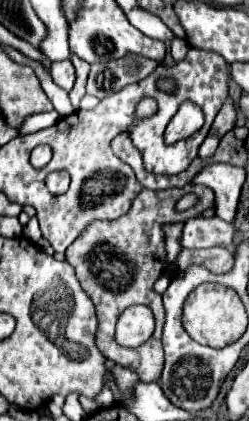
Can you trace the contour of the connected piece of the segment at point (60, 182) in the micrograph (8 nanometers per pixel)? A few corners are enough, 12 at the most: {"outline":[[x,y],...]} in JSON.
{"outline":[[66,171],[46,177],[48,190],[55,196],[65,193],[70,184]]}

